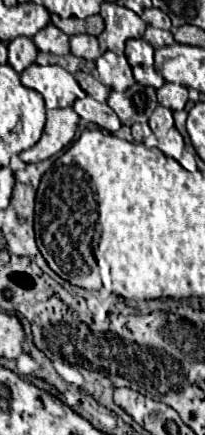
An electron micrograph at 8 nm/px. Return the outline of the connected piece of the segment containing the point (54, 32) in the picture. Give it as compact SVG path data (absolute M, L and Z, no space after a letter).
M53 23L43 27L35 37L35 45L43 53L53 53L53 55L67 55L69 53L69 37L57 29Z

